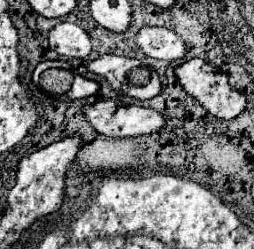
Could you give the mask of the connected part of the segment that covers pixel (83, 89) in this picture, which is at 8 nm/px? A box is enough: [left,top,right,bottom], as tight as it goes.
[64,75,100,99]

